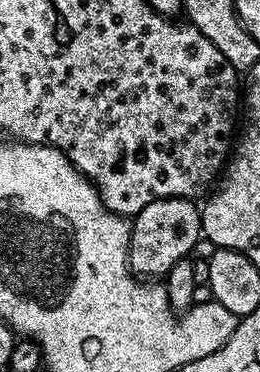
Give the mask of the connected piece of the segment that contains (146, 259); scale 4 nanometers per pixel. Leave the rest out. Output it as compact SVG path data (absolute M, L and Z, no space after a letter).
M165 198L148 204L133 215L130 228L129 264L131 274L142 280L158 280L181 258L191 253L202 234L202 211L191 199Z

